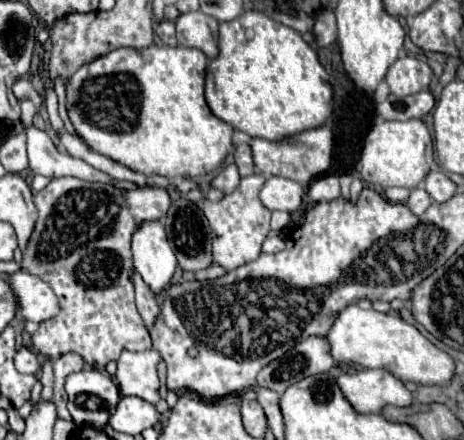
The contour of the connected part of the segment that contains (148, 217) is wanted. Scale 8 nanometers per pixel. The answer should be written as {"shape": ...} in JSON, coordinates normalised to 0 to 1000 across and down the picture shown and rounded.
{"shape":[[[164,402],[112,407],[86,439],[73,443],[73,466],[82,475],[82,502],[69,539],[47,580],[43,607],[86,634],[95,634],[121,666],[129,684],[129,711],[103,730],[91,730],[82,752],[69,761],[69,798],[116,820],[138,802],[168,802],[190,830],[224,843],[233,820],[254,820],[267,793],[315,798],[328,789],[323,757],[310,743],[293,689],[284,648],[284,530],[310,502],[341,502],[366,470],[366,443],[358,430],[341,425],[293,425],[259,430],[233,416],[194,416]]]}

